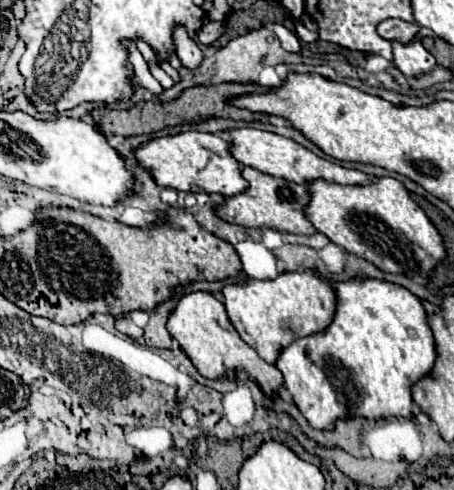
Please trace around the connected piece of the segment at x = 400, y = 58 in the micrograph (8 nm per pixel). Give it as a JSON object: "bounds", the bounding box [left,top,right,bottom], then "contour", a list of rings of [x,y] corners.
{"bounds":[392,41,436,79],"contour":[[[392,41],[394,49],[394,63],[404,73],[404,77],[420,79],[422,75],[432,73],[436,67],[436,59],[422,47],[420,41],[410,45],[398,45],[398,41]]]}

